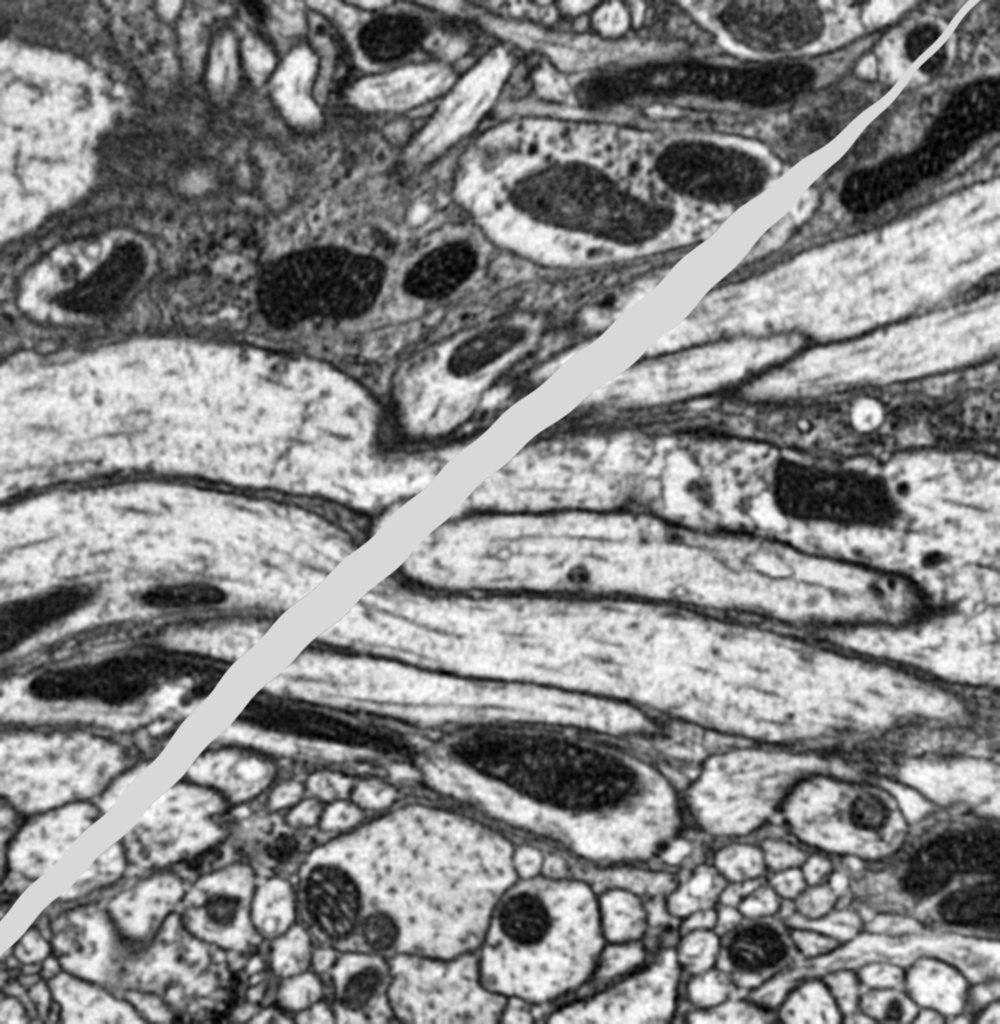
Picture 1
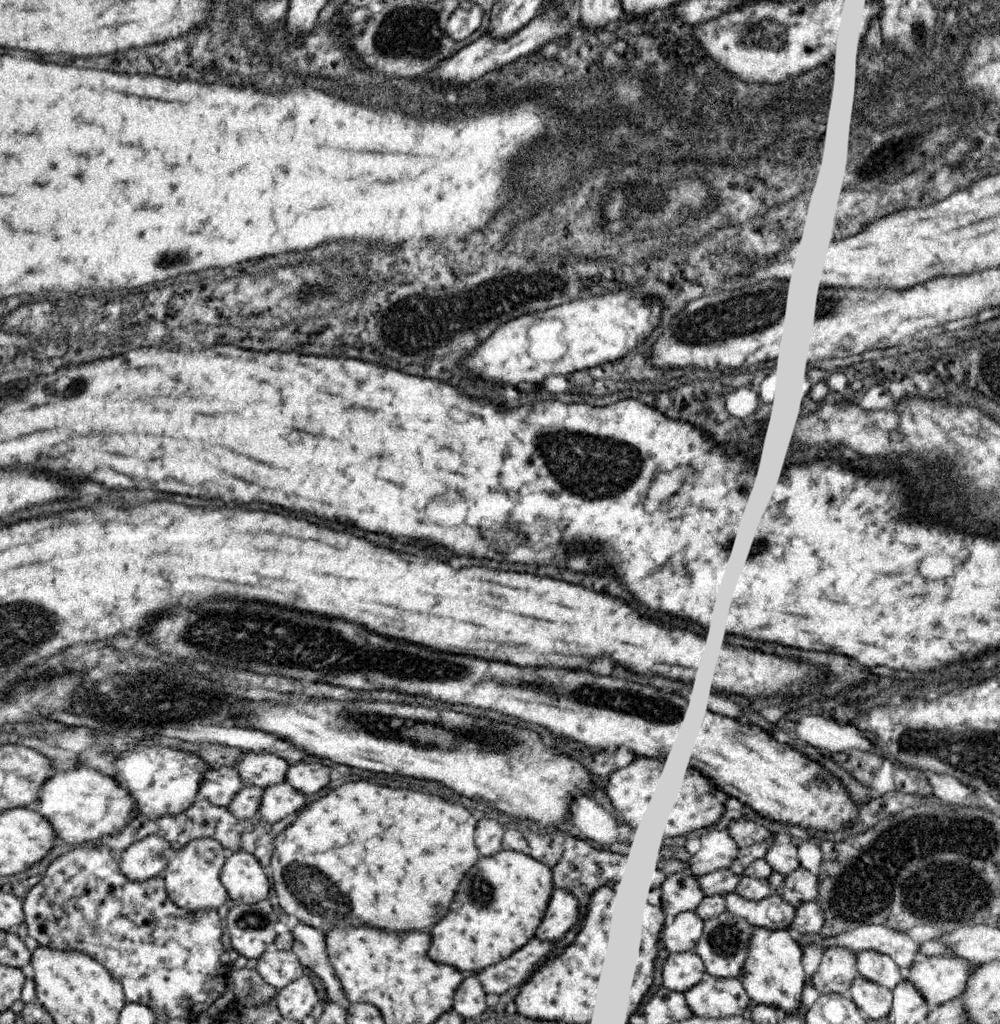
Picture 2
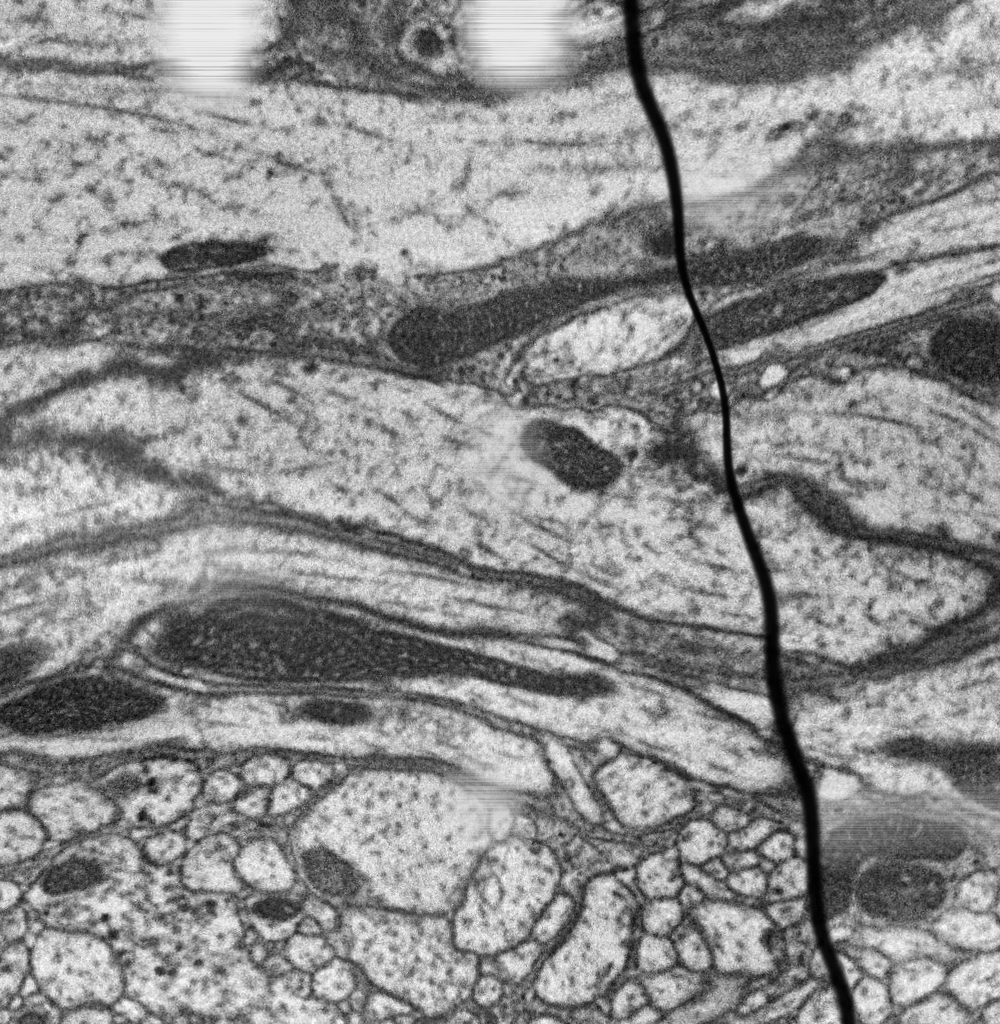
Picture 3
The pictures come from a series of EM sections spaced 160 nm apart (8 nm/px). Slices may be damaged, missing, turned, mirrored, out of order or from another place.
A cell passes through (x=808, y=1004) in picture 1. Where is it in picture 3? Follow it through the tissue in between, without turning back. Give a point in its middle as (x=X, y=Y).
(x=744, y=942)

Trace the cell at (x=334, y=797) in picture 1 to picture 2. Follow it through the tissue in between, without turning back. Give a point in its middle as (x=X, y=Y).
(x=262, y=770)

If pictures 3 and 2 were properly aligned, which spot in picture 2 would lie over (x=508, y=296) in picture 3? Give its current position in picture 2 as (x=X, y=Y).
(x=496, y=282)

